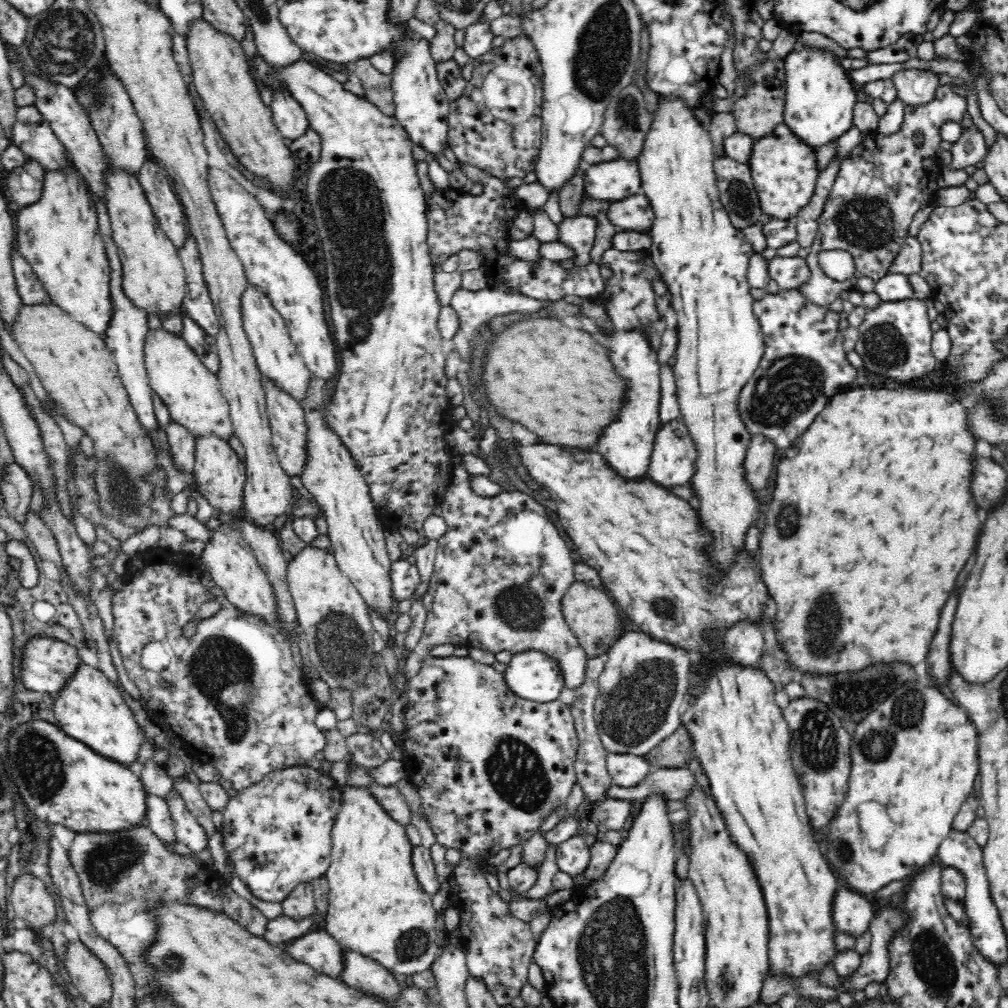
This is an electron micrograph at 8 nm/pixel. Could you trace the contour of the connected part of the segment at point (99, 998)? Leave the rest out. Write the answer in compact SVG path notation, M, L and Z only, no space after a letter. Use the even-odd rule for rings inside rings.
M81 940L77 943L68 942L65 967L71 985L76 987L88 1006L102 1006L111 1000L113 986L109 971L106 971L104 963Z

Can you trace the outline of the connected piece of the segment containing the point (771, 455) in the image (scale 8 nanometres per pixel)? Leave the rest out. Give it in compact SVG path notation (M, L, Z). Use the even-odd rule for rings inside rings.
M763 434L751 435L748 450L746 450L746 456L744 456L744 479L752 485L752 490L762 490L766 486L766 482L770 480L770 474L776 468L777 449L776 445L772 444L772 441L768 440L768 437Z

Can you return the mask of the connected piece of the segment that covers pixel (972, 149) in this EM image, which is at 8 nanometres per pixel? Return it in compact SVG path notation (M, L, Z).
M972 124L972 128L964 128L960 139L952 146L952 162L950 168L962 170L966 166L975 165L984 160L988 152L983 135Z

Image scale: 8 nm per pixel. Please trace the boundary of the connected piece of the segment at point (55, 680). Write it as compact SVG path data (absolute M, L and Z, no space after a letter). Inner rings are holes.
M32 634L23 647L21 661L21 682L22 686L36 693L60 693L68 678L76 672L80 664L80 655L83 654L76 646L56 638L48 638L46 634L39 637Z

